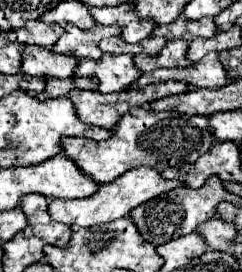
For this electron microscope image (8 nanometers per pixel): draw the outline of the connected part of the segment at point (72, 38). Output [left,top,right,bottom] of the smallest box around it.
[51,24,121,60]

